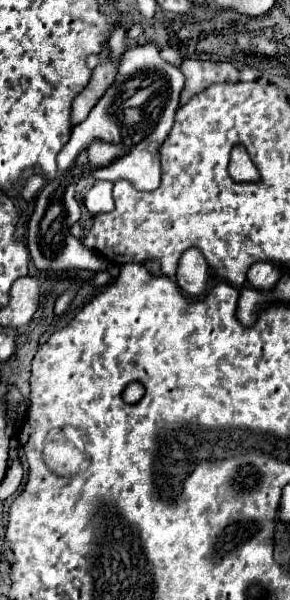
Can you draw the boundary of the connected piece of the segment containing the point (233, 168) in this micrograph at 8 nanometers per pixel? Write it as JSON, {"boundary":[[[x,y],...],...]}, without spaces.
{"boundary":[[[235,145],[231,151],[229,175],[233,177],[233,181],[257,181],[259,179],[259,171],[253,165],[253,161],[243,145]]]}

